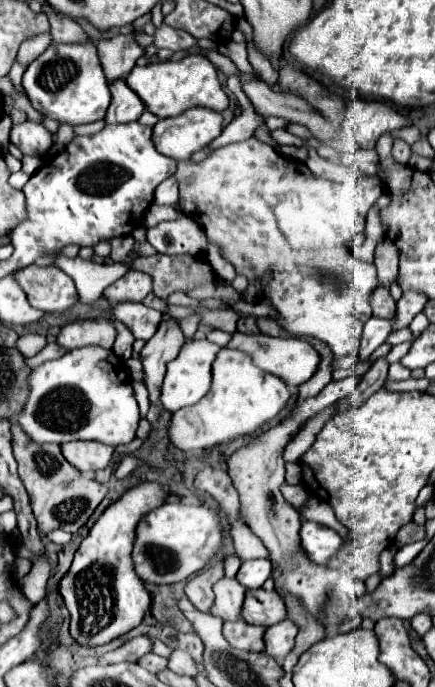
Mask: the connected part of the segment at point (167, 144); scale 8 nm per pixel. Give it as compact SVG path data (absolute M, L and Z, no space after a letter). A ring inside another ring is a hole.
M190 107L178 117L156 123L156 149L176 161L190 159L192 153L214 141L224 129L224 117L208 107Z

